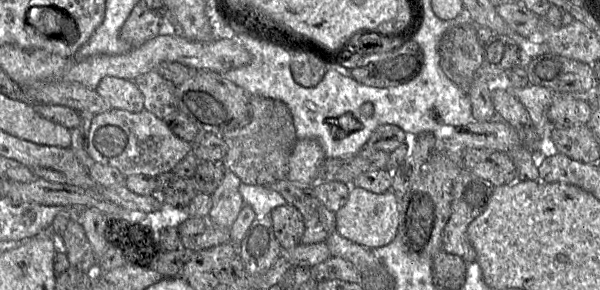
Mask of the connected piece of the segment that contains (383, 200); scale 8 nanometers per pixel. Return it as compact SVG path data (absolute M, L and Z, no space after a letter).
M351 186L347 203L335 213L335 216L336 231L345 239L368 249L383 247L395 238L398 231L398 199L392 190L375 194Z

